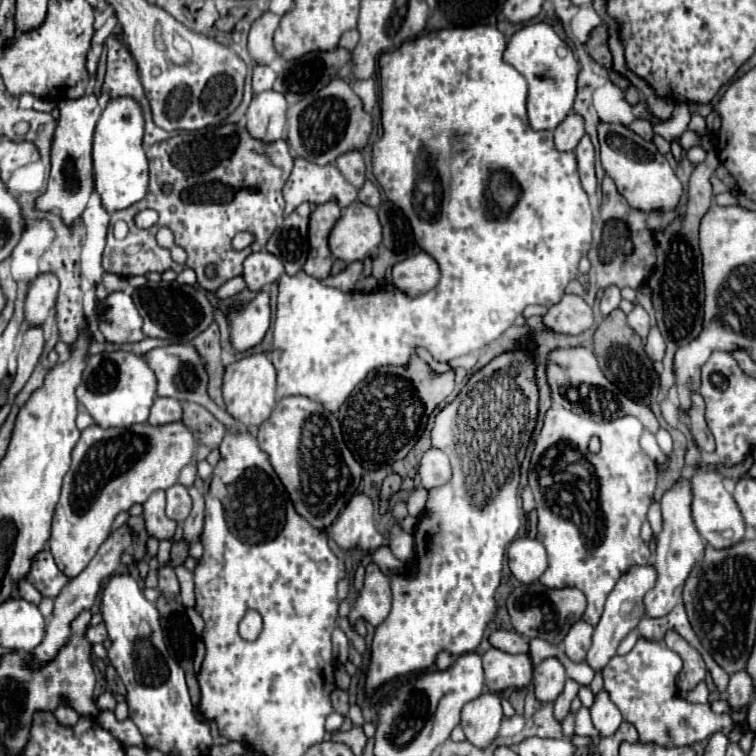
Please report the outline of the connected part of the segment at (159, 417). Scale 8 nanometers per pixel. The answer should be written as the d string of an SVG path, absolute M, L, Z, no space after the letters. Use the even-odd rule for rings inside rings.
M157 397L153 407L151 407L151 415L149 415L149 423L151 425L165 425L165 423L173 423L173 421L181 421L181 405L175 399L169 397Z

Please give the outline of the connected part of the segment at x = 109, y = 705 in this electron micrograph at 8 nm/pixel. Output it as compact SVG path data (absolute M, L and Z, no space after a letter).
M105 691L103 695L99 695L99 697L97 697L95 705L97 705L97 709L99 709L99 711L113 711L113 709L115 709L115 697L113 697L113 693Z

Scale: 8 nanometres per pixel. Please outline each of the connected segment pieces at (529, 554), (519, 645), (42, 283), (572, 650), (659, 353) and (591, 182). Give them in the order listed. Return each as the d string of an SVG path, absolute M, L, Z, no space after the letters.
M517 537L507 549L507 561L521 583L533 583L547 569L547 551L537 539Z
M491 631L489 643L507 653L529 653L527 639L523 639L515 631Z
M39 275L27 291L27 301L25 301L25 321L31 327L41 327L45 319L49 317L49 311L55 307L59 291L59 281L55 275Z
M577 621L569 629L567 637L563 639L565 655L575 663L585 661L585 655L587 655L589 647L591 647L591 637L593 637L593 627L589 623L585 623L585 621Z
M657 327L651 329L649 337L647 337L647 347L645 347L647 355L655 361L661 361L663 359L663 353L665 353L665 343L663 343L663 337L661 337L661 331Z
M583 135L583 139L575 147L575 155L577 155L577 163L579 163L579 175L581 175L583 189L589 195L593 195L595 189L597 189L597 179L595 179L595 147L593 147L589 135Z

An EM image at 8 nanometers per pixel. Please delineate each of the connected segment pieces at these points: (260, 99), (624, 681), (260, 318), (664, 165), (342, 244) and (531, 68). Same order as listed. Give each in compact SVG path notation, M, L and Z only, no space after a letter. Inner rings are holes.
M269 89L253 95L247 109L247 131L251 131L251 137L263 143L285 139L285 111L287 101L281 93Z
M639 637L635 647L619 657L615 655L603 669L605 689L611 695L611 701L619 707L625 721L633 723L639 739L643 743L659 743L665 747L671 745L693 745L707 739L715 731L729 735L737 725L729 713L713 713L709 705L693 705L679 697L675 679L681 671L681 657L667 649L663 643L647 641Z
M265 291L257 293L257 297L241 311L231 313L231 345L235 351L247 351L259 345L271 325L271 309L269 295Z
M599 123L597 129L599 129L601 165L605 173L615 181L619 193L629 201L629 205L645 213L675 211L679 197L683 193L683 187L675 171L671 169L669 161L665 159L665 155L657 151L653 141L645 141L625 125Z
M355 201L351 203L329 235L331 255L345 263L363 261L381 243L381 225L377 211Z
M533 23L515 31L507 43L503 61L513 65L527 79L527 115L529 125L535 131L555 129L573 111L579 63L573 55L573 49L555 33L549 23Z

